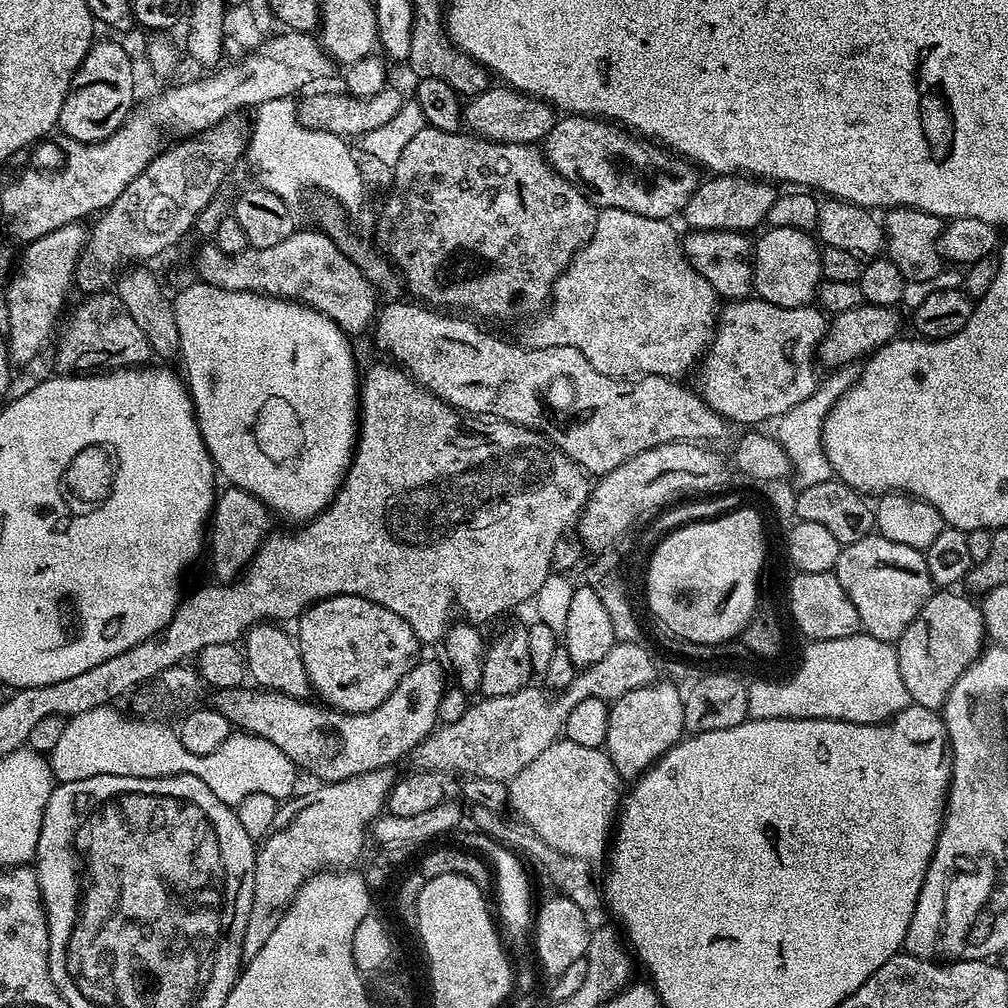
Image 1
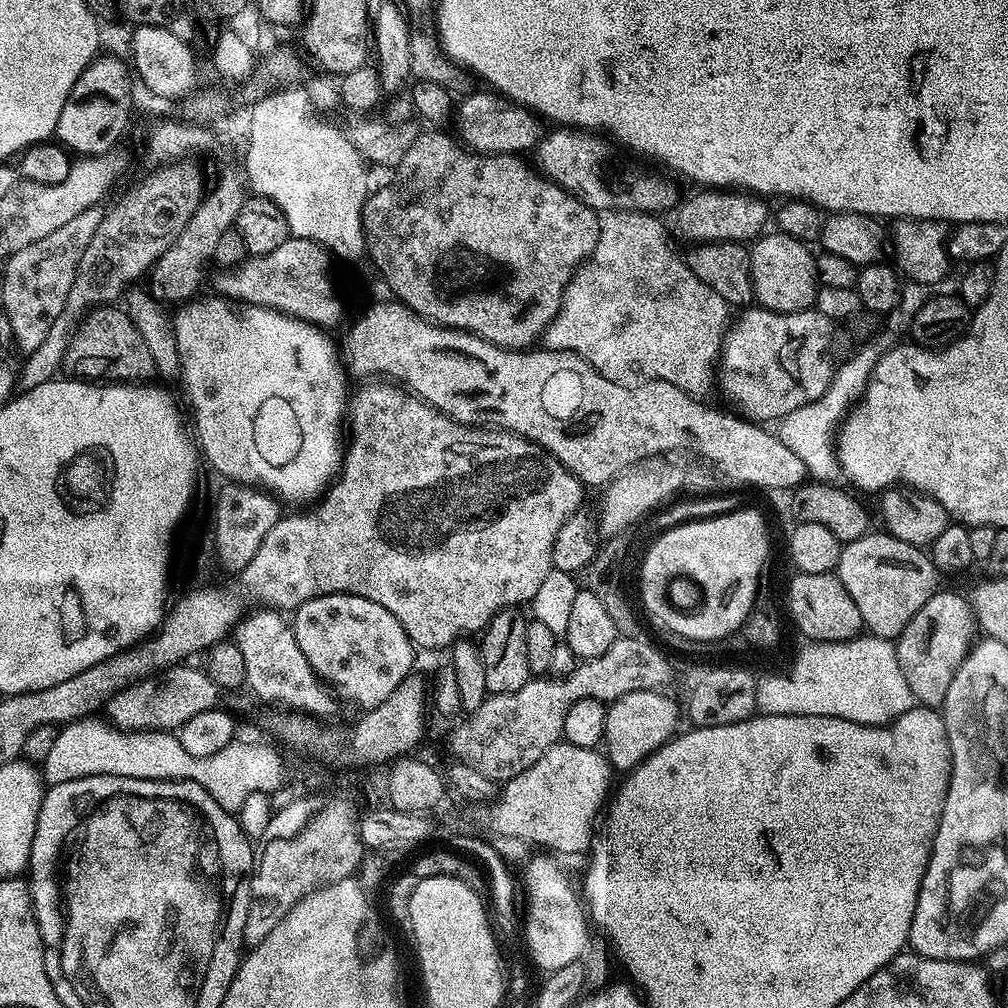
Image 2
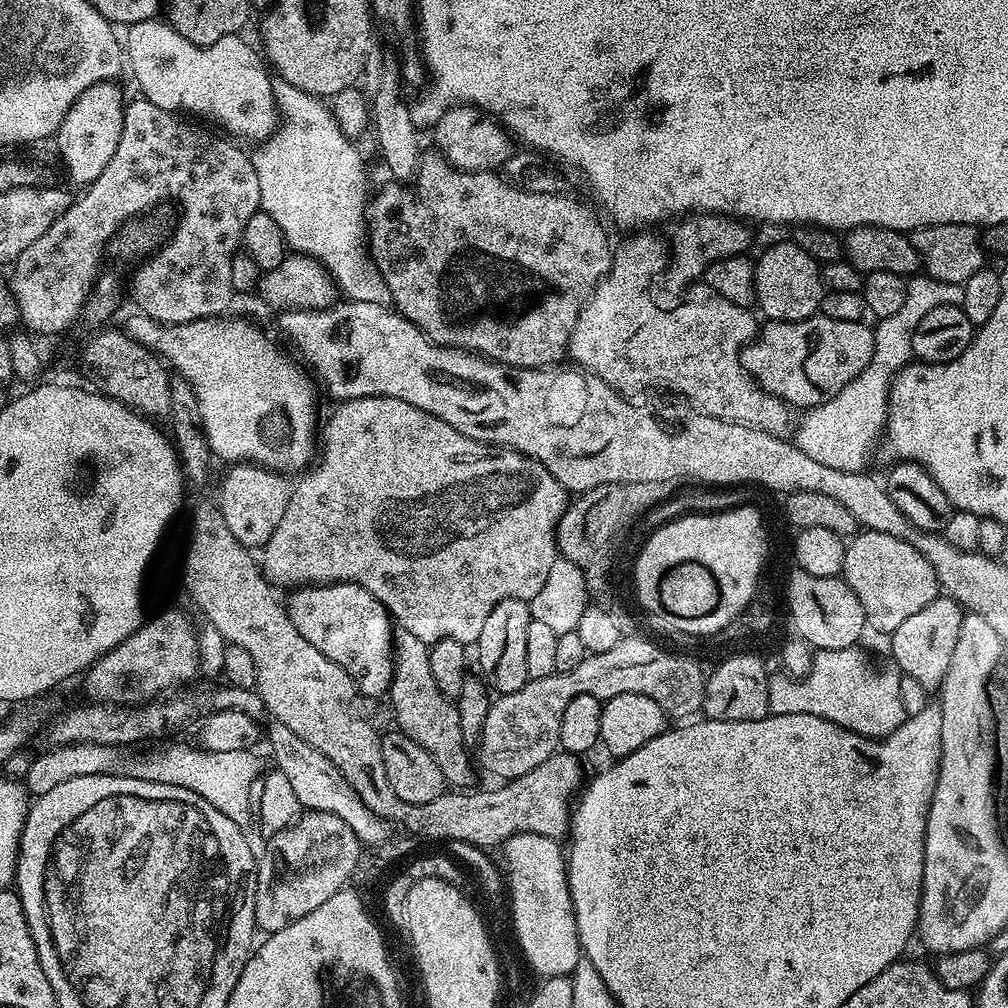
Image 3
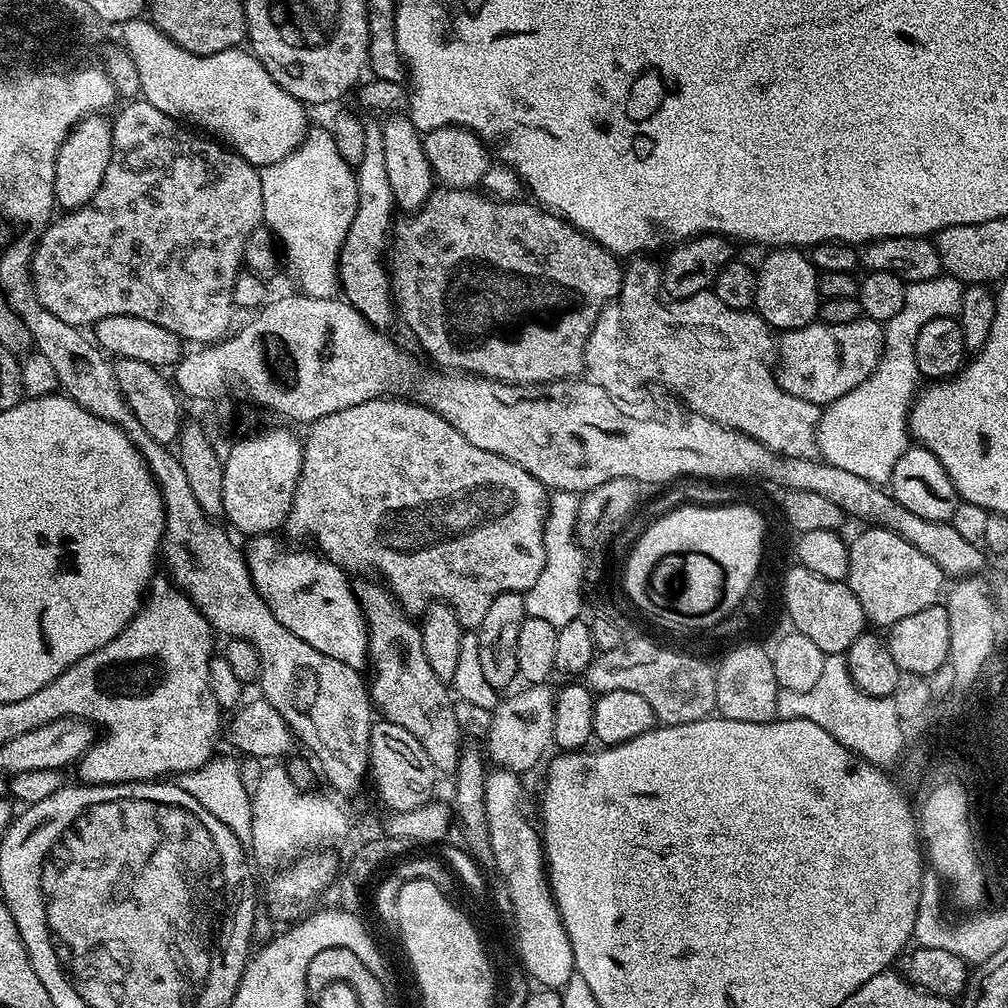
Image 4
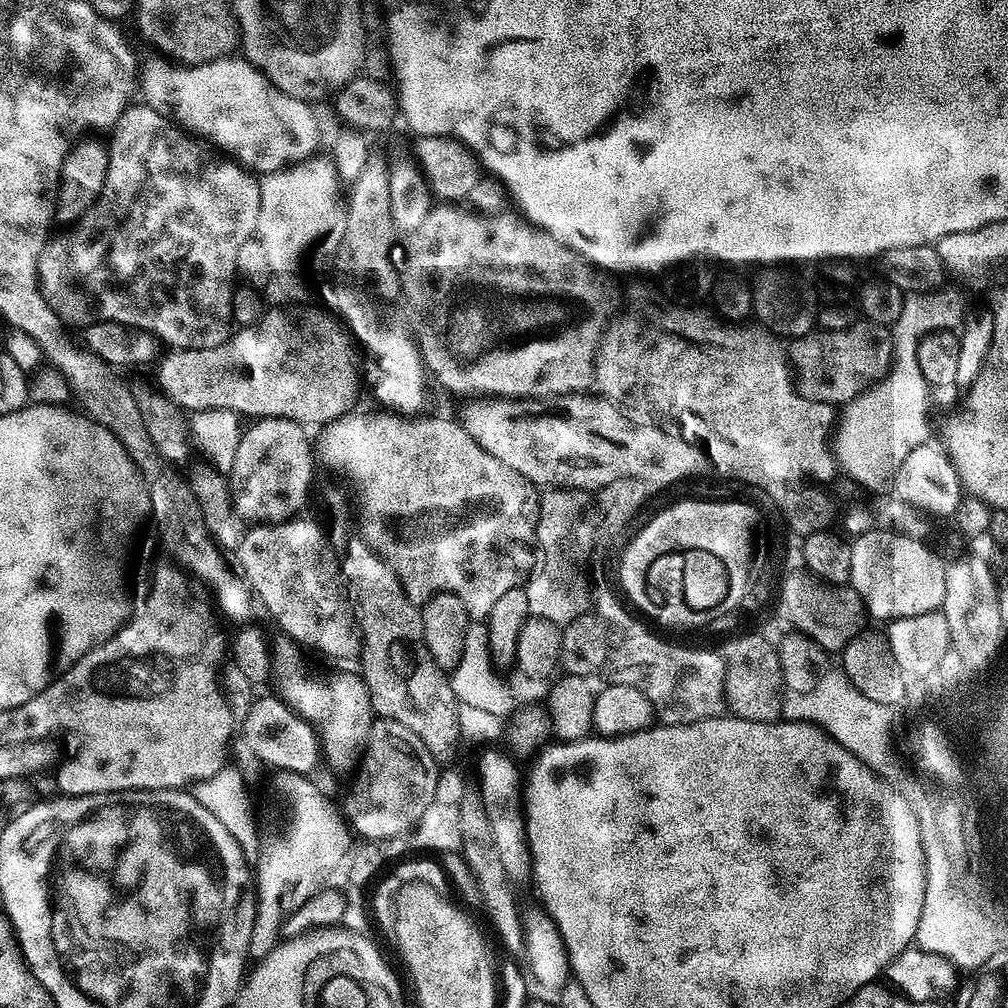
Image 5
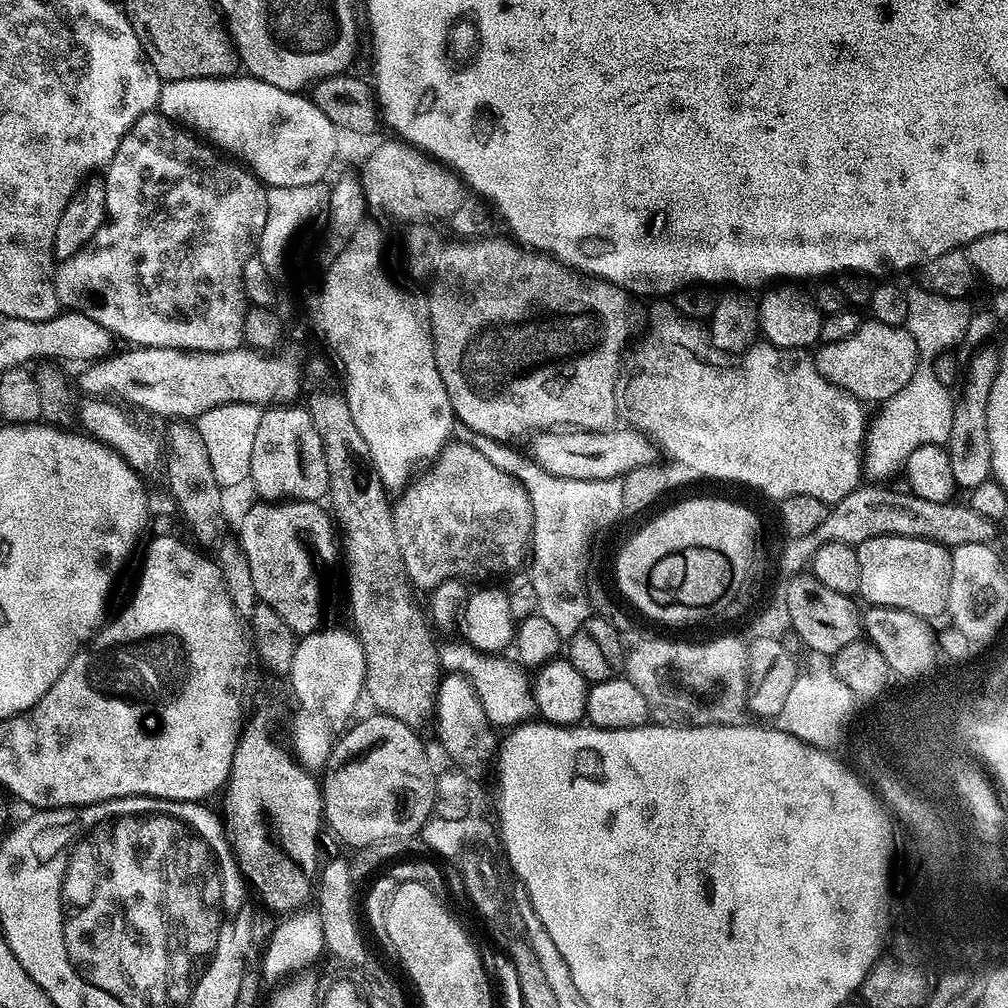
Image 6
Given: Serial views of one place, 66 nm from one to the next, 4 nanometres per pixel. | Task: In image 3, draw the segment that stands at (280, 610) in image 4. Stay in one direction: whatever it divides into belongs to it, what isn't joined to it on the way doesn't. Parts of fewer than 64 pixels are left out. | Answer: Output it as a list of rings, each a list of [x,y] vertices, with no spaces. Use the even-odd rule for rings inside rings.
[[[310,584],[300,586],[286,600],[290,622],[314,646],[356,681],[361,697],[380,696],[392,686],[394,667],[394,624],[388,612],[364,588],[356,584]]]

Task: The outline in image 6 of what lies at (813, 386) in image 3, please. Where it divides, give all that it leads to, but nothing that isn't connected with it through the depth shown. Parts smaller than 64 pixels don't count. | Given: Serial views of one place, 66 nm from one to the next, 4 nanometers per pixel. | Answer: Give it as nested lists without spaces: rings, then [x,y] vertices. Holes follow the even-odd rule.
[[[871,318],[861,322],[850,338],[842,338],[842,342],[833,344],[821,343],[814,352],[818,374],[861,402],[883,402],[905,388],[916,373],[916,356],[915,338],[909,334],[907,327],[886,326]]]

